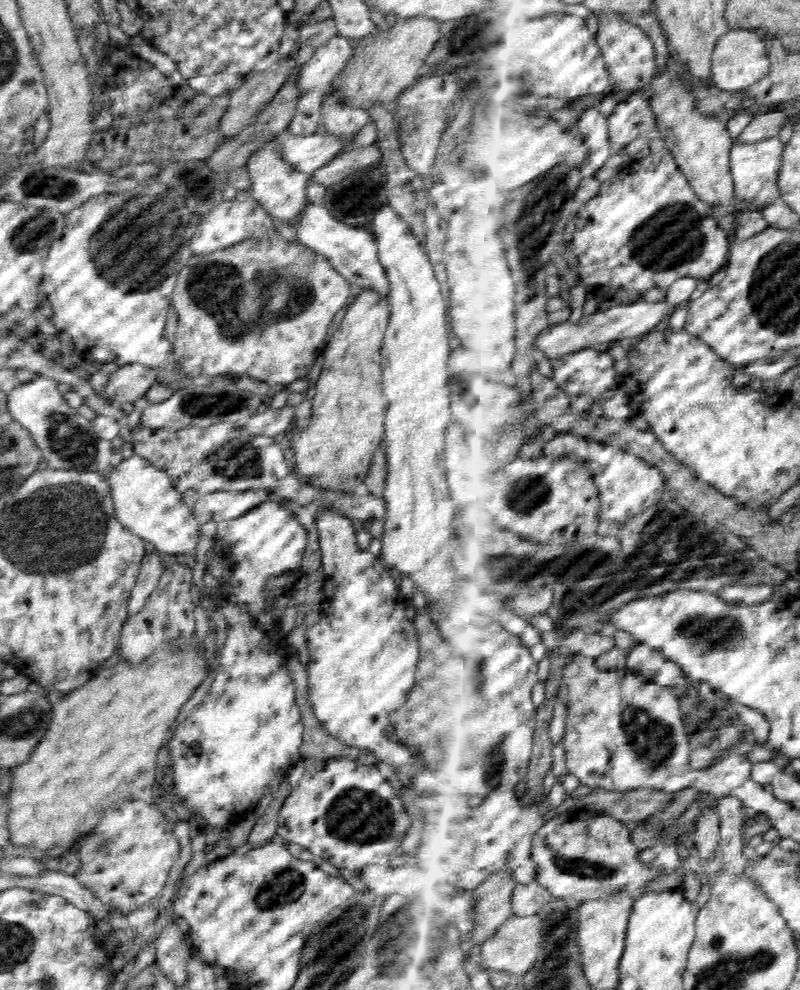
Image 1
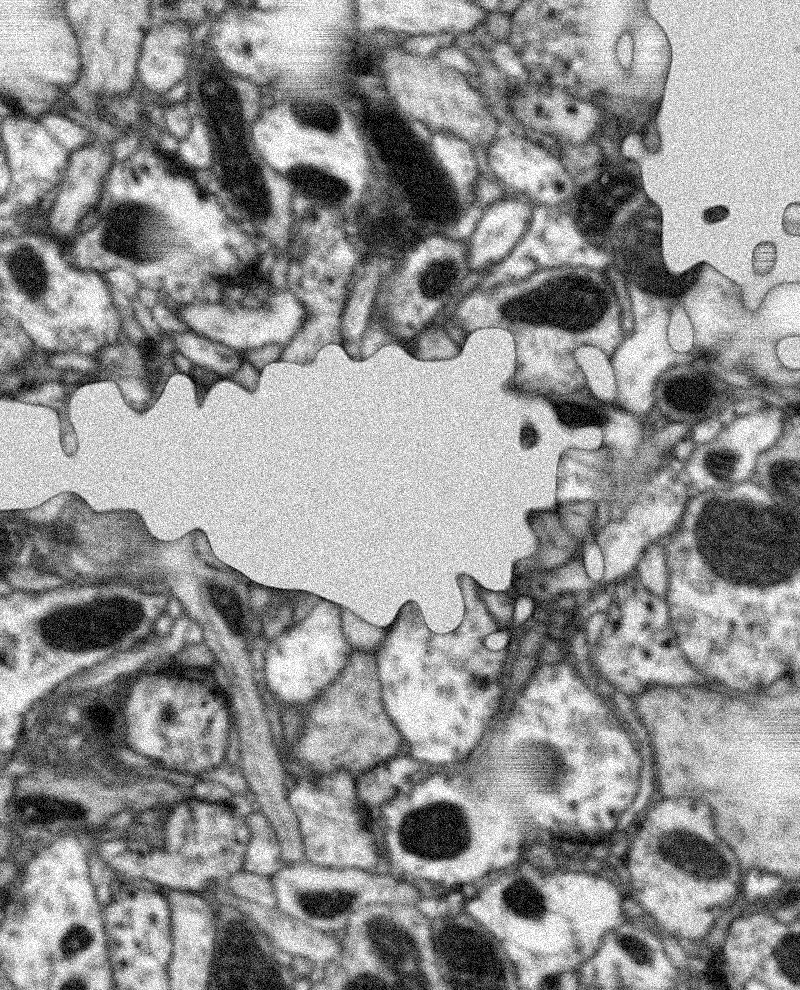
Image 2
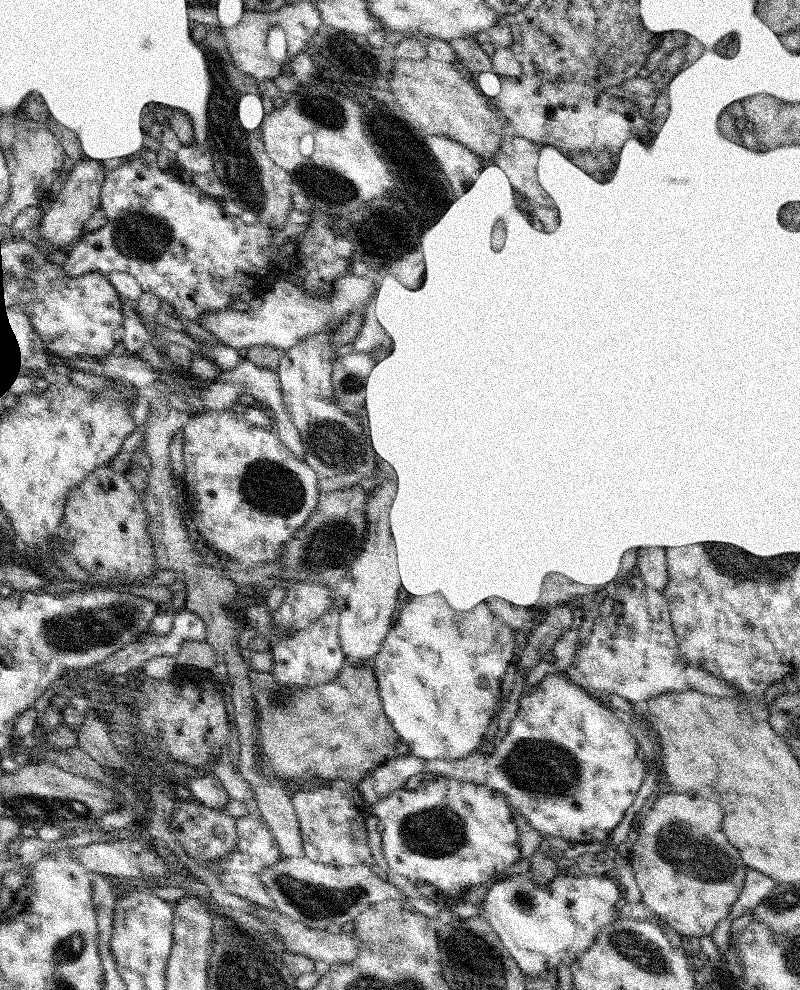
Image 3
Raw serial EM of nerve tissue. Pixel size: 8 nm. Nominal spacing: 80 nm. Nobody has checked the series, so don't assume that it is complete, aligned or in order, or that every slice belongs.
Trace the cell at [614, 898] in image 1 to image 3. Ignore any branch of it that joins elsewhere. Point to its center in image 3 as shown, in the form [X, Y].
[188, 966]

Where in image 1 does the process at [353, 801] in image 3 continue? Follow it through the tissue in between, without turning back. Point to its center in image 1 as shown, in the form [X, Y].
[489, 672]

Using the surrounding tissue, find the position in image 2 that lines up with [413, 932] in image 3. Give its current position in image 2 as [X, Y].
[413, 932]

